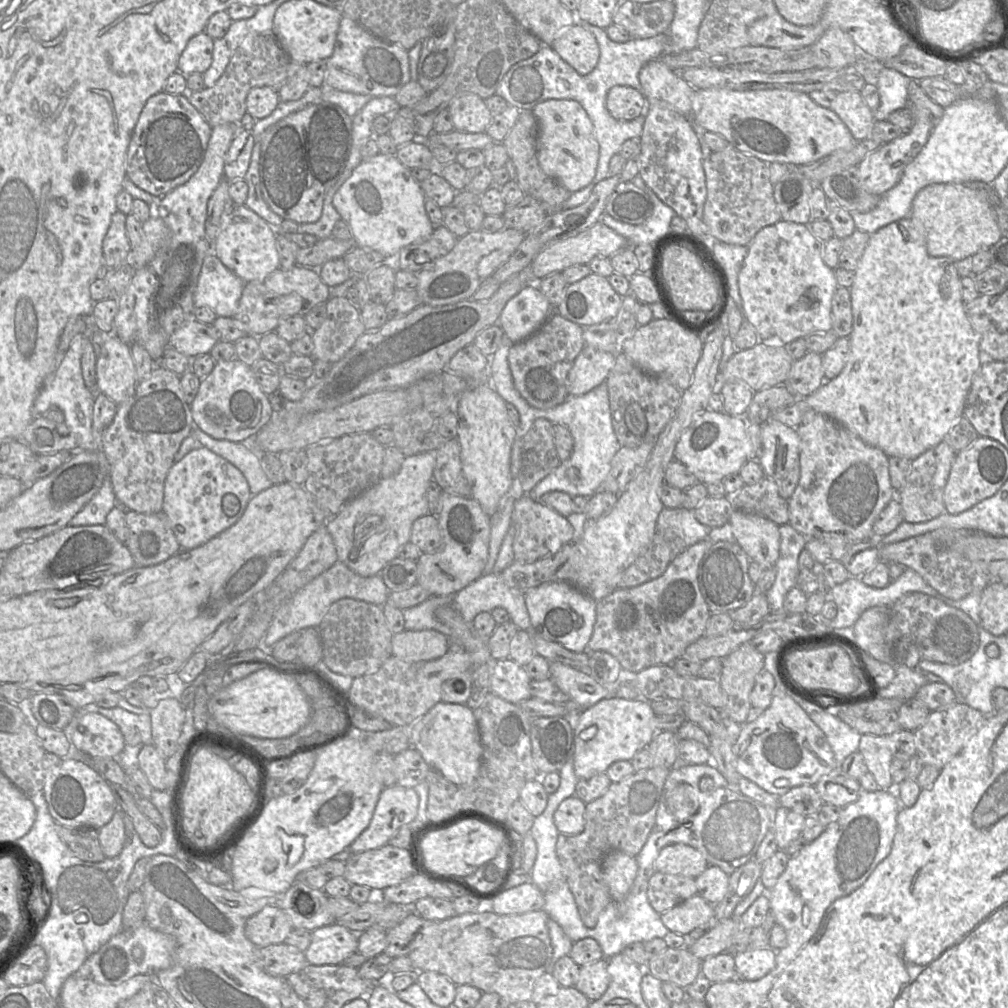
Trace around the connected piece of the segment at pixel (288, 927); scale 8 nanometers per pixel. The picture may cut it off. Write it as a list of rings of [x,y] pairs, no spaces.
[[[269,905],[247,919],[245,935],[256,947],[266,947],[284,943],[293,929],[288,915],[278,905]]]

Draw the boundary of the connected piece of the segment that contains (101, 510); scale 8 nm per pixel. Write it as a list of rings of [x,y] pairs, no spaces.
[[[109,474],[92,499],[69,521],[70,526],[105,525],[108,513],[115,507],[116,497]]]

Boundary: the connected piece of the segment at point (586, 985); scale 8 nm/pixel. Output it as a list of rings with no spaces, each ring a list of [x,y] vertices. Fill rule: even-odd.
[[[601,959],[580,966],[579,978],[575,988],[590,1001],[598,1000],[607,990],[610,983],[608,959]]]

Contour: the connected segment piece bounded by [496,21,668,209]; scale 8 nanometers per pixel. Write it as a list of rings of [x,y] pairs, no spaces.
[[[578,21],[595,37],[600,48],[600,57],[595,69],[587,75],[580,75],[573,67],[566,63],[560,55],[549,45],[542,45],[532,57],[514,64],[500,81],[496,94],[503,97],[508,105],[519,110],[532,109],[537,104],[549,99],[572,99],[578,101],[592,121],[595,136],[599,143],[599,159],[594,179],[586,187],[573,192],[563,203],[562,209],[570,209],[587,201],[594,186],[609,176],[610,159],[619,153],[622,144],[631,138],[639,138],[645,122],[645,114],[633,120],[618,120],[614,118],[606,107],[608,91],[616,85],[633,87],[642,91],[639,80],[641,68],[651,60],[660,59],[668,53],[668,36],[666,33],[650,38],[631,38],[621,43],[611,40],[606,29],[592,25],[586,21]]]

